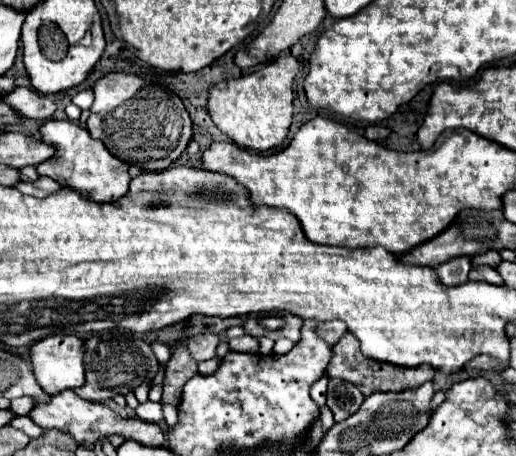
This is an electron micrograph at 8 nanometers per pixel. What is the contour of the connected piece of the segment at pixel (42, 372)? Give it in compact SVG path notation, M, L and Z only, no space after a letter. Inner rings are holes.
M52 334L30 348L32 370L46 394L58 394L84 384L84 340L76 334Z

